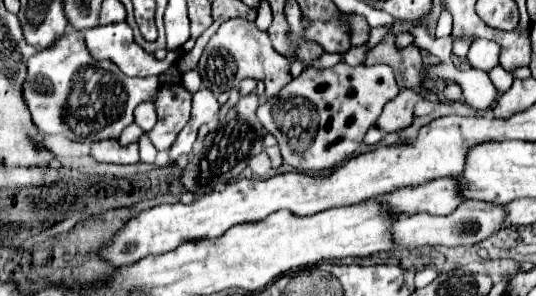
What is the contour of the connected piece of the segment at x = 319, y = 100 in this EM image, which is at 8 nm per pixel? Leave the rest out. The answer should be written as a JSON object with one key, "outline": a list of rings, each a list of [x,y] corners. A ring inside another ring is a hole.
{"outline":[[[340,62],[332,68],[308,68],[290,84],[286,84],[280,94],[268,98],[258,108],[258,120],[262,126],[278,140],[282,158],[298,172],[322,172],[346,160],[362,146],[362,138],[370,126],[374,126],[376,118],[380,116],[384,104],[392,100],[400,92],[390,66],[376,64],[376,66],[348,66]]]}

